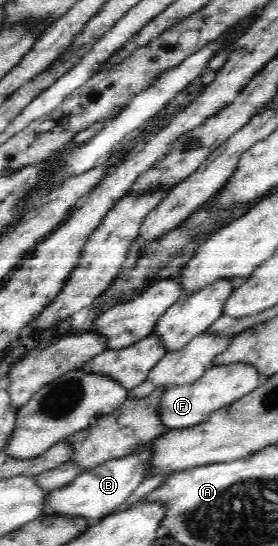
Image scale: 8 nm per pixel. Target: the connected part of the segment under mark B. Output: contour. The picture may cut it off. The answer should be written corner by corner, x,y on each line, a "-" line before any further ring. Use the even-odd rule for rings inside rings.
150,445
144,446
131,455
100,463
93,469
83,471
67,485
51,490
47,493
44,510
47,509
48,513
52,515
86,518
91,522
109,516
144,480
145,466
149,457
147,448
150,448

